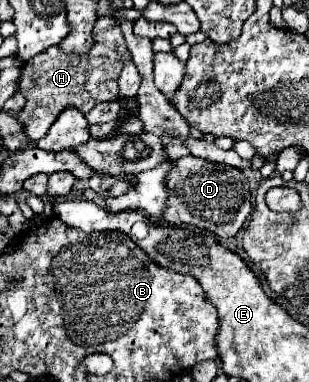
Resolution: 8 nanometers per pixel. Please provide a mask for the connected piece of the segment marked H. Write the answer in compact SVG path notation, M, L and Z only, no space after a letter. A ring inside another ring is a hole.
M100 16L94 24L92 36L94 46L86 54L62 54L58 46L54 46L24 64L20 76L20 92L26 98L26 106L16 112L16 120L22 124L22 132L26 132L28 140L40 140L54 124L58 114L68 106L76 106L80 112L88 112L100 102L118 100L116 80L122 72L122 66L132 60L120 26L116 20Z

